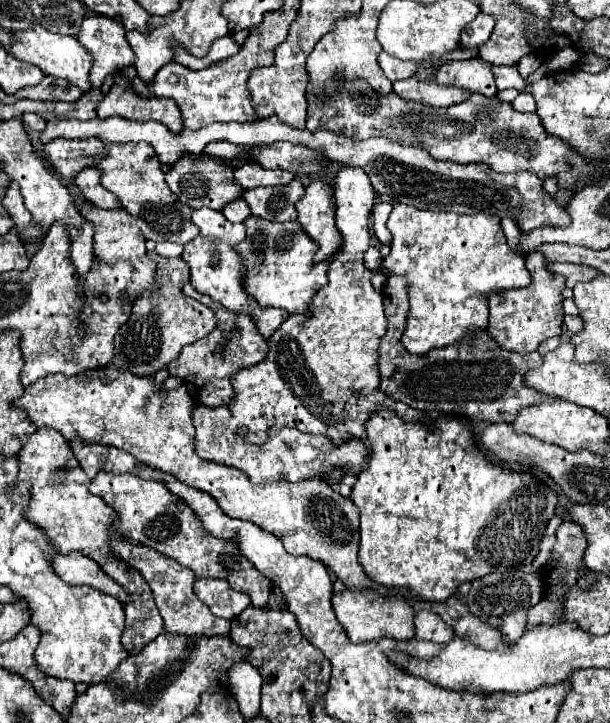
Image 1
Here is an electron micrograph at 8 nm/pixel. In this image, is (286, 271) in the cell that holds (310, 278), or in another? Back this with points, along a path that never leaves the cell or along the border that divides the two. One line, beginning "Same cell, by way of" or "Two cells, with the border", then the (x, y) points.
Same cell, by way of (297, 280)

